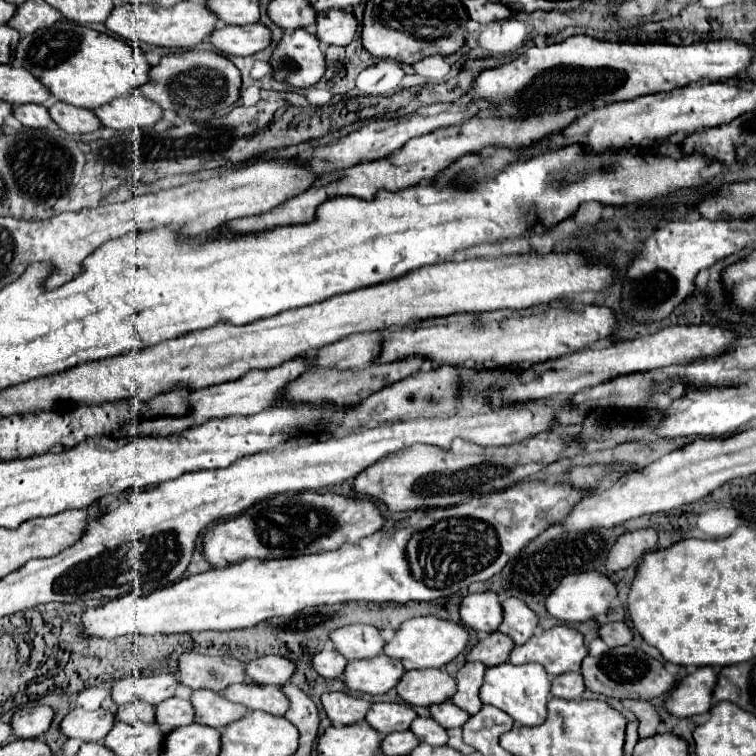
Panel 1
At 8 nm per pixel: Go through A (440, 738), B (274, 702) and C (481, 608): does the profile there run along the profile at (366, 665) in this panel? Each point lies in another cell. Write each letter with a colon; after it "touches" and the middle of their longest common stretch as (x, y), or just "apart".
A: apart
B: apart
C: apart

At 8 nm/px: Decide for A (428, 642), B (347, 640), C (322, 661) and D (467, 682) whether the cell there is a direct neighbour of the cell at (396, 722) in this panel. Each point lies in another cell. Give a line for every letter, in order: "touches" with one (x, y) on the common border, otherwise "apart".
A: apart
B: apart
C: apart
D: apart

